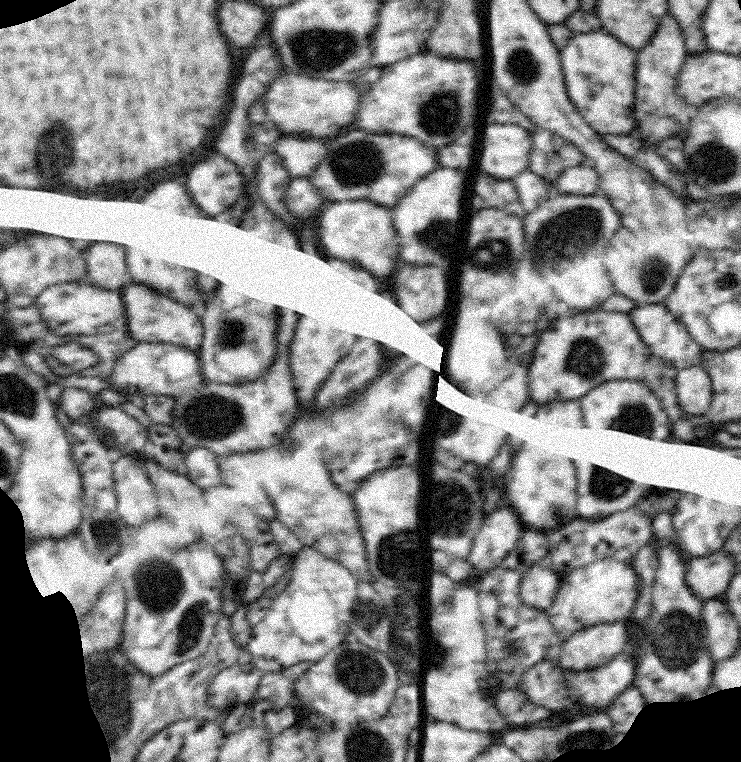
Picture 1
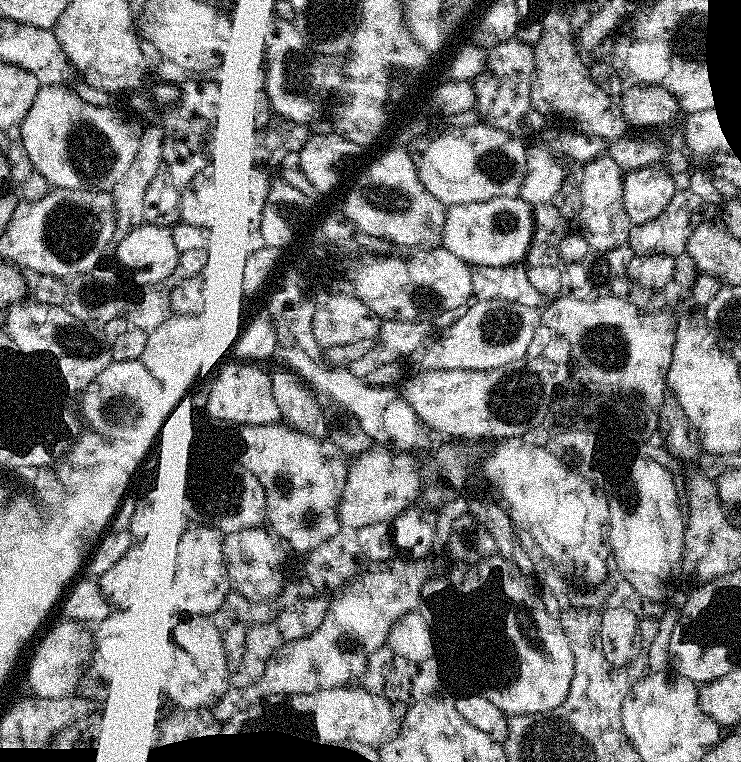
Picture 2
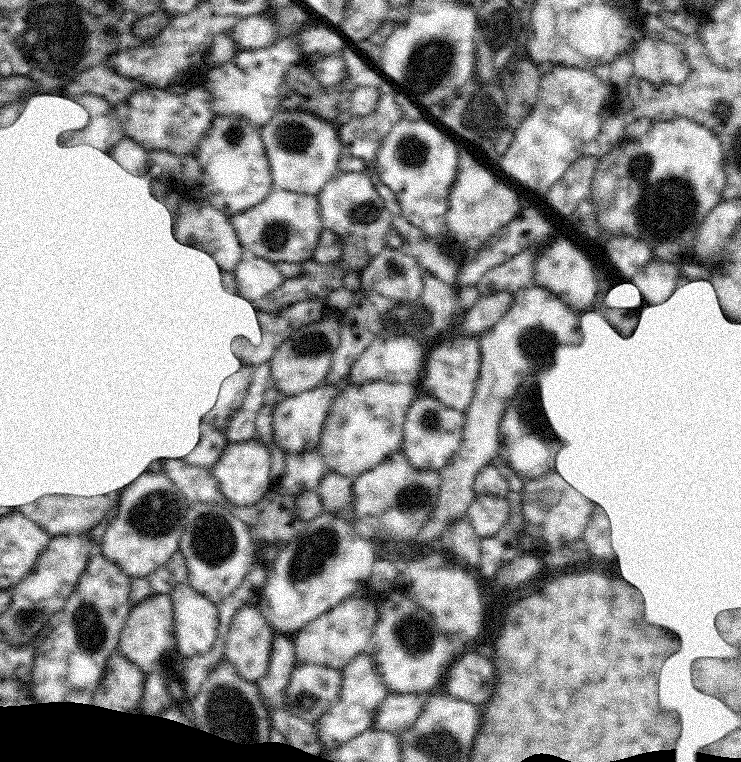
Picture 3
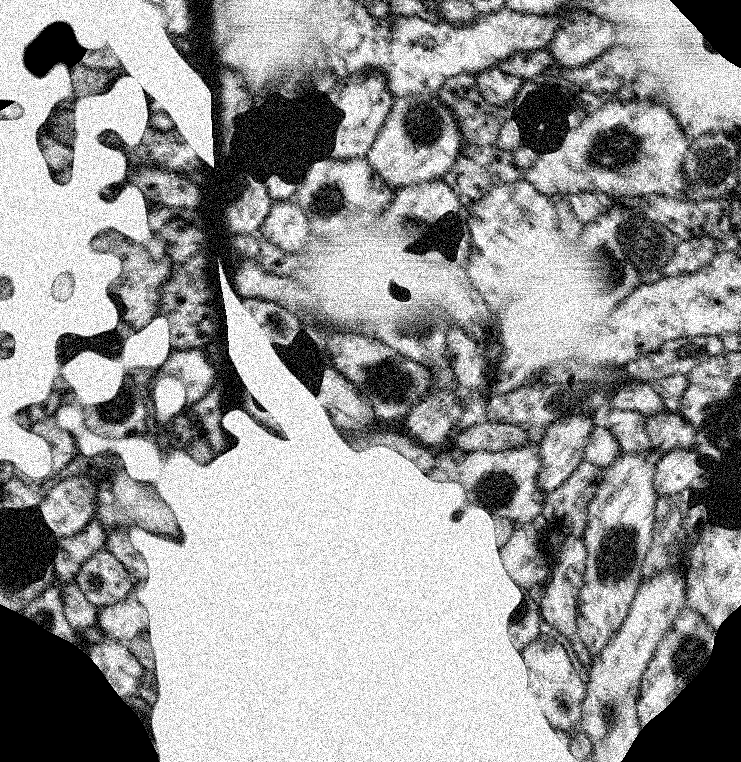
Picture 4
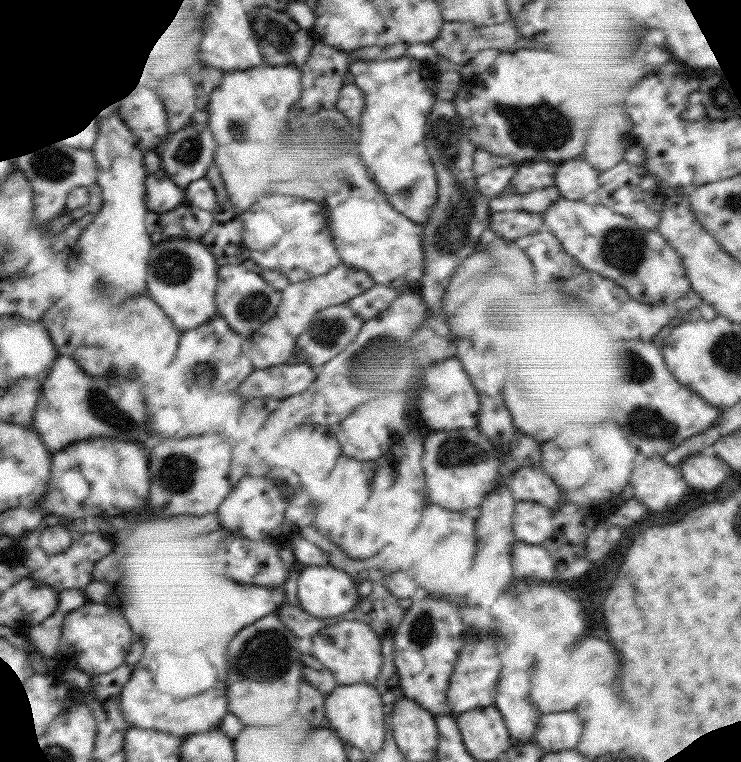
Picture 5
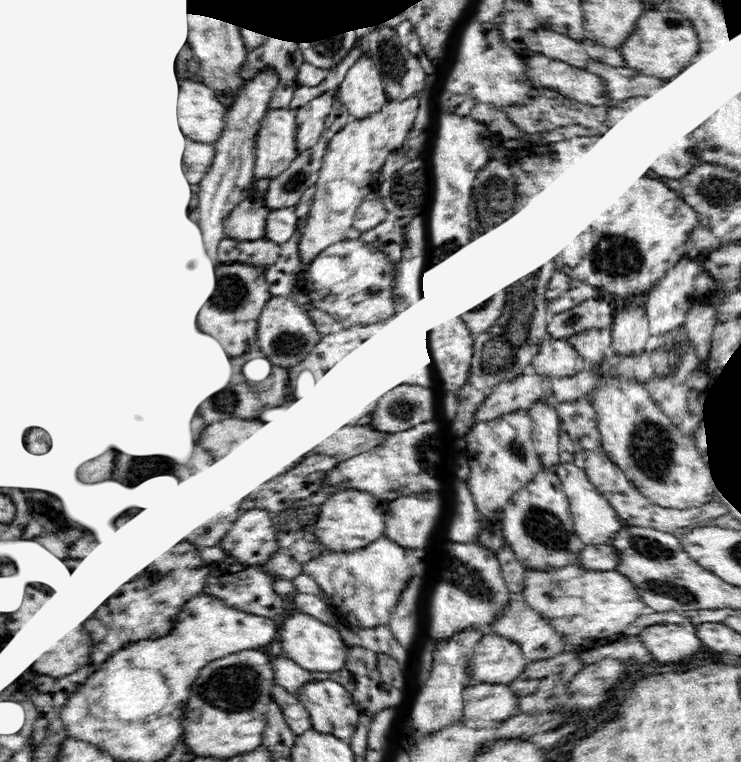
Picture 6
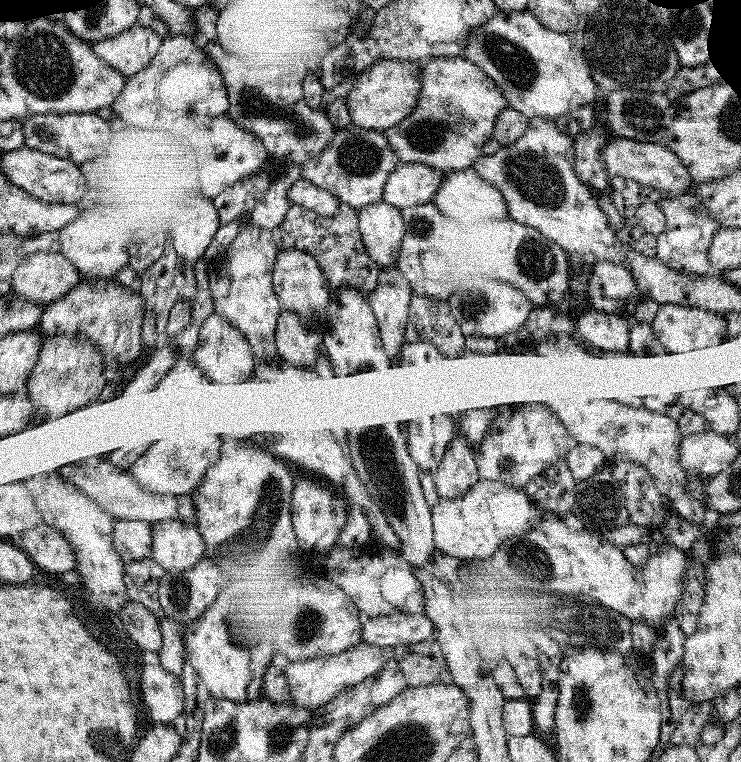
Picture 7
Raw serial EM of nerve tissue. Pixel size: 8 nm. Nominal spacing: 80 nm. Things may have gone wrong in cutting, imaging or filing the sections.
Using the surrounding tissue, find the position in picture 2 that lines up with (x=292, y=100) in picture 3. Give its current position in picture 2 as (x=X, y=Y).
(x=540, y=217)

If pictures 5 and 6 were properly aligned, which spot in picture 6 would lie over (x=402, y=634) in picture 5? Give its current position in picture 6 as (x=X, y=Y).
(x=379, y=716)

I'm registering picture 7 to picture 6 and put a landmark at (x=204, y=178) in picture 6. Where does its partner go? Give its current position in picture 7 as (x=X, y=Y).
(x=664, y=255)

